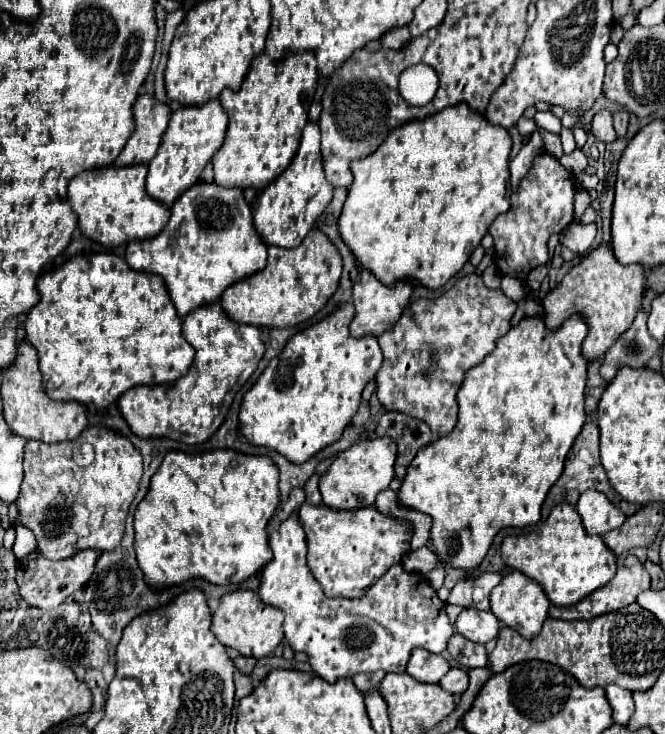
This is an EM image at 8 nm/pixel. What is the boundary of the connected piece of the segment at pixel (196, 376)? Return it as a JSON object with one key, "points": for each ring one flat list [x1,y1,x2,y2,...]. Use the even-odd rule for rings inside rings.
{"points":[[217,302,185,316,183,336,195,348,193,366,185,376,165,386,135,386,119,398,121,416,135,436,171,438,183,444,207,442,223,424,235,394,251,378,265,352,261,330,229,320]]}

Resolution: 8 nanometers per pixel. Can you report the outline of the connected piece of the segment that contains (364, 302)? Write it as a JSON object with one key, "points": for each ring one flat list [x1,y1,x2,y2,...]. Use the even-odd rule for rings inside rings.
{"points":[[361,270,359,280,353,286,353,304,355,304,355,318,351,322,351,336,361,338,361,336,381,336,383,332,391,330,395,326,395,322,399,320,401,312,405,310,405,306,409,304,411,298,411,290,413,286,409,282,397,282,393,288,381,284,371,272]]}

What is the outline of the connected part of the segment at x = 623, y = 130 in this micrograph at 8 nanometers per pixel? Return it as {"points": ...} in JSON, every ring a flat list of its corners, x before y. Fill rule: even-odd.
{"points":[[619,110,613,114,613,122,615,122,615,130,617,136,623,138,627,134,627,126,629,126,629,112,627,110]]}

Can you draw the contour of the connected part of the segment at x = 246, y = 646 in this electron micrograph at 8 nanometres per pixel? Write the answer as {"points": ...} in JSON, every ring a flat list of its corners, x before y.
{"points":[[235,590,219,600,211,628,221,644,237,650,243,656,251,656,259,660,271,656,273,650,283,640,283,612,279,608,263,604,259,596,255,596,255,592,251,590]]}

